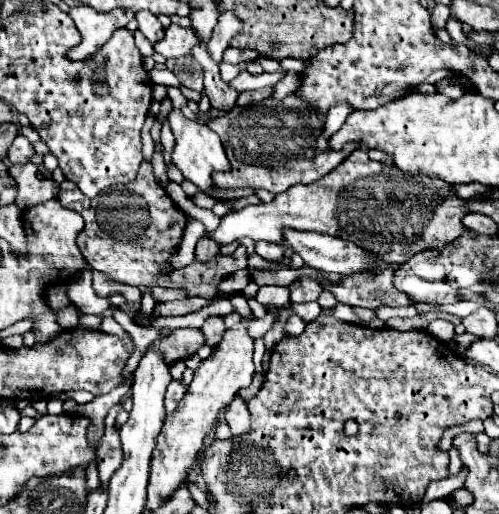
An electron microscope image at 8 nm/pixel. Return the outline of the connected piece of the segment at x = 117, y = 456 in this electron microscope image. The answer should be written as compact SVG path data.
M115 404L109 410L109 414L105 418L105 436L101 438L101 444L97 448L97 464L99 464L99 478L101 478L101 482L107 482L111 478L111 474L123 462L123 450L121 450L119 430L113 426L115 416L119 414L119 410L121 410L119 404Z

